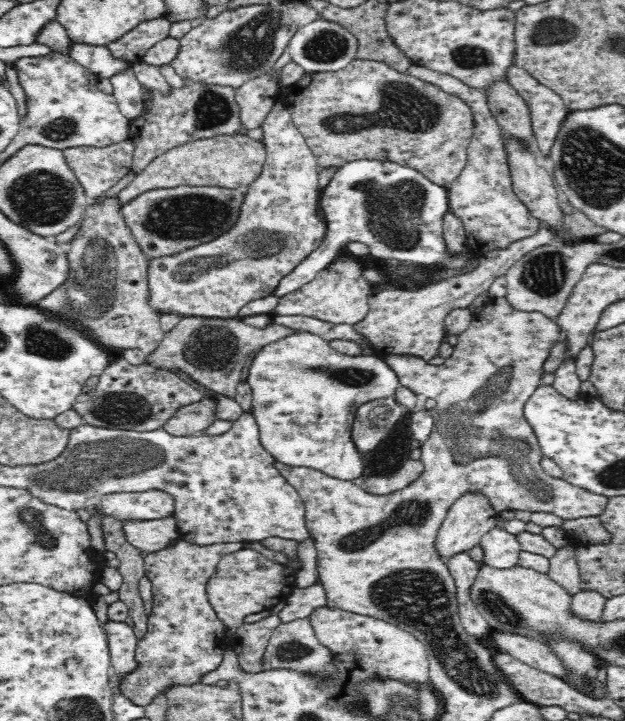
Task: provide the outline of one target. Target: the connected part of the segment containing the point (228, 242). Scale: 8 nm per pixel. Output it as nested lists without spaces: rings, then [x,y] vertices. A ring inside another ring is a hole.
[[[276,104],[270,110],[261,127],[263,130],[261,142],[265,146],[267,157],[262,174],[245,189],[237,221],[210,242],[199,244],[178,254],[152,258],[148,262],[148,291],[150,291],[148,303],[160,314],[236,319],[242,306],[251,300],[272,295],[278,283],[324,240],[327,224],[320,220],[322,214],[318,212],[318,200],[322,190],[318,185],[316,168],[319,164],[314,153],[292,122],[290,113],[280,104]]]

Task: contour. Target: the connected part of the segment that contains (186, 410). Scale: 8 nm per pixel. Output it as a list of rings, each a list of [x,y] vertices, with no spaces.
[[[202,396],[202,400],[182,406],[163,426],[172,435],[202,434],[216,420],[217,402]]]

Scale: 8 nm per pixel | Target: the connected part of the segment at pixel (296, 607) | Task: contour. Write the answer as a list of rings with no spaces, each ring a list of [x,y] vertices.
[[[319,582],[311,583],[307,587],[296,585],[287,596],[285,606],[278,613],[278,616],[282,623],[306,618],[318,606],[325,606],[326,601],[324,587]]]

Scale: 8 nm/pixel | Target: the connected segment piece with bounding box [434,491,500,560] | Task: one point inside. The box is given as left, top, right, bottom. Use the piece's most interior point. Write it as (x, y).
(471, 516)

